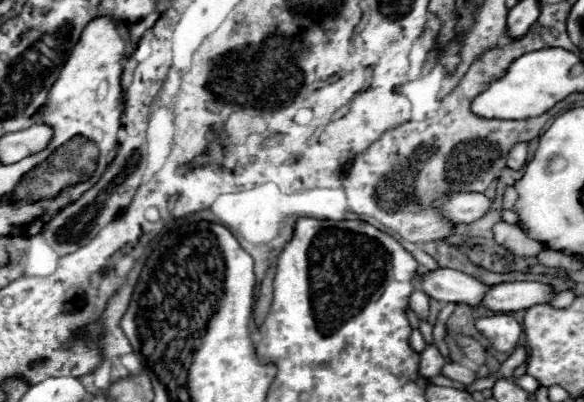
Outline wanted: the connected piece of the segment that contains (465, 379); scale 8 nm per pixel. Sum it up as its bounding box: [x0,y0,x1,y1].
[443,363,477,385]

